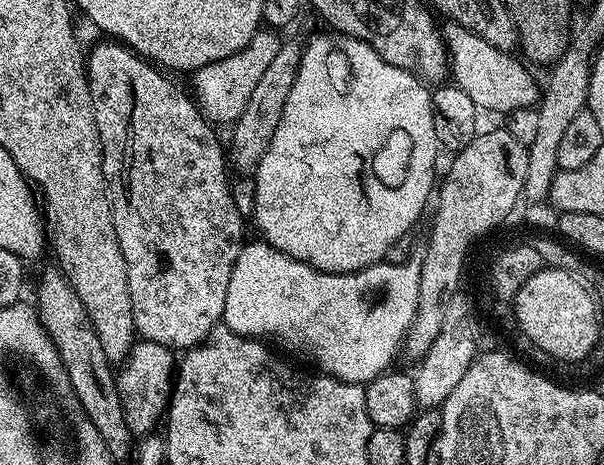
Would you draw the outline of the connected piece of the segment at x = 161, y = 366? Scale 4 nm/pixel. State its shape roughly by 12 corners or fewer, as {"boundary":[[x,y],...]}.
{"boundary":[[136,340],[115,389],[136,438],[156,432],[177,357]]}

